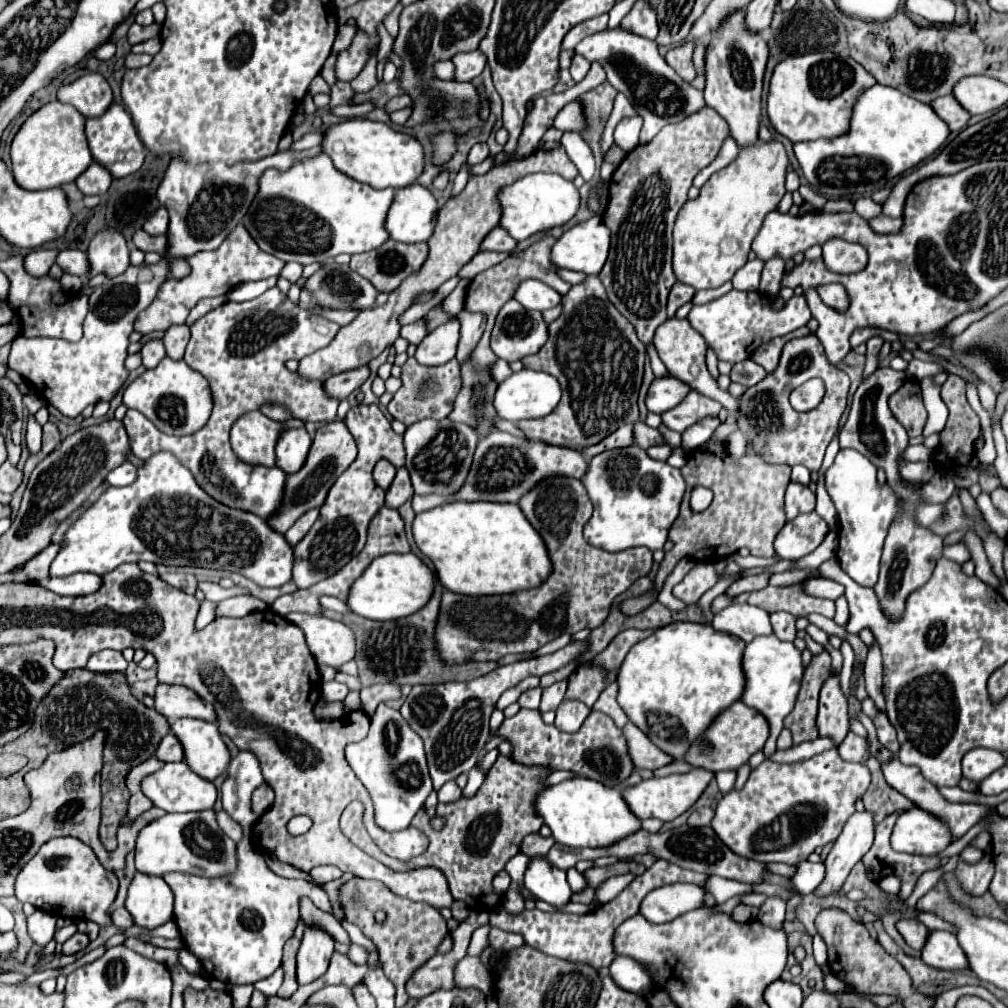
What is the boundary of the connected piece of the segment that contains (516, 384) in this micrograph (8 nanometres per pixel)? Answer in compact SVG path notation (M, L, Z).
M522 369L520 373L510 375L506 381L502 381L498 385L498 391L496 391L496 397L494 397L494 407L500 415L500 419L520 421L520 419L546 417L548 413L554 411L558 401L560 401L560 383L552 375Z

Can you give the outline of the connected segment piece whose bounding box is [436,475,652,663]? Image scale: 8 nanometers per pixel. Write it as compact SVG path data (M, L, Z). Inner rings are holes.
M566 475L542 479L534 491L522 495L518 505L546 541L554 571L540 587L514 595L470 597L444 591L436 641L446 663L464 663L466 659L496 661L508 653L518 653L518 645L530 645L530 641L552 641L560 633L594 629L610 613L612 601L638 577L650 573L652 551L648 547L610 553L584 541L582 527L592 515L592 503L580 479Z

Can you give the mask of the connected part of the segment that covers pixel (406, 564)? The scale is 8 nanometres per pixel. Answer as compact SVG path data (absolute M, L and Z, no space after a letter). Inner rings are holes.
M390 553L374 559L370 567L362 573L358 583L350 589L348 607L366 619L374 621L390 621L402 619L406 615L414 615L420 611L430 595L434 595L434 587L438 583L436 573L414 553Z

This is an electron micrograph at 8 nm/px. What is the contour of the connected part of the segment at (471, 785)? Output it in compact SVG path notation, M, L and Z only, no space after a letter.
M476 763L476 765L474 765L470 771L468 771L468 783L466 783L466 787L464 787L462 795L466 795L466 797L472 797L472 795L478 791L478 787L482 785L484 777L486 777L486 773L482 771L480 763Z

